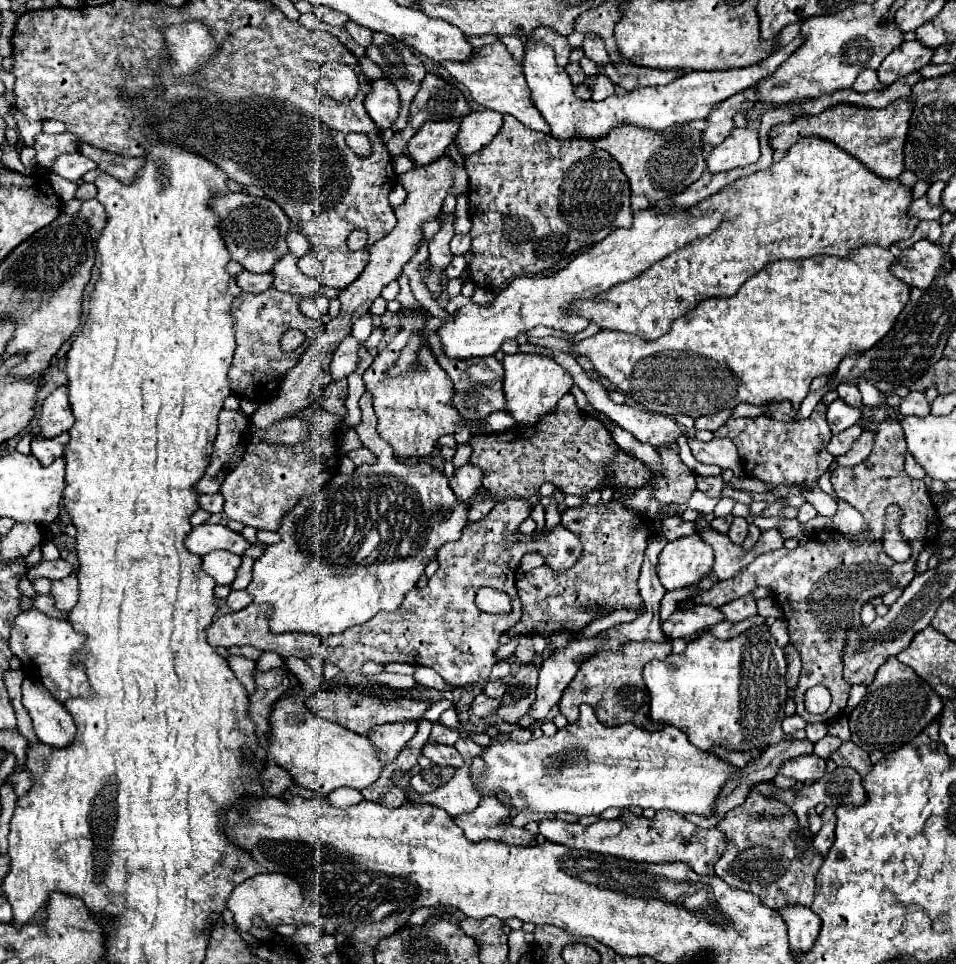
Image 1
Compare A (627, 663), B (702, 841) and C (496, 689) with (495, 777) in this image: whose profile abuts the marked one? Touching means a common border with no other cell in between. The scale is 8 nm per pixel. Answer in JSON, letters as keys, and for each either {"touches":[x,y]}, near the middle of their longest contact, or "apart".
{"A":{"touches":[611,725]},"B":{"touches":[671,810]},"C":"apart"}

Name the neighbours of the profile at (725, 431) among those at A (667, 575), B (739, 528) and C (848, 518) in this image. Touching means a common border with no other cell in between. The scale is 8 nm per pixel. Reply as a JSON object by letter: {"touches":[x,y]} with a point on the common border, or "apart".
{"A":"apart","B":"apart","C":{"touches":[836,508]}}

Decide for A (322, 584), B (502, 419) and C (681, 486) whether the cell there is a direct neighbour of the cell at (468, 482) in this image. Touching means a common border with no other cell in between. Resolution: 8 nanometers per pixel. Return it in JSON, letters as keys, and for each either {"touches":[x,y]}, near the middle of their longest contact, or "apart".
{"A":{"touches":[455,495]},"B":"apart","C":"apart"}

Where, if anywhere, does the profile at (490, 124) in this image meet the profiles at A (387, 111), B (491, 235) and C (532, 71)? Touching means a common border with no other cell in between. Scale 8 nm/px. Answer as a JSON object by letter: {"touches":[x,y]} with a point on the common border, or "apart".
{"A":"apart","B":{"touches":[489,141]},"C":"apart"}

